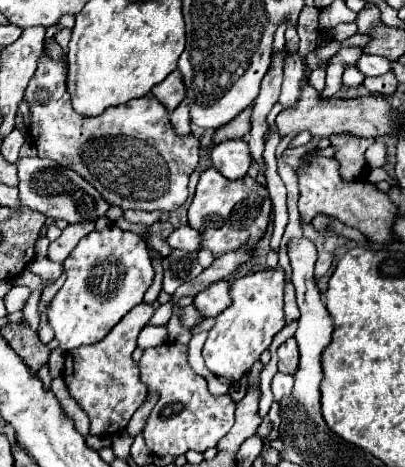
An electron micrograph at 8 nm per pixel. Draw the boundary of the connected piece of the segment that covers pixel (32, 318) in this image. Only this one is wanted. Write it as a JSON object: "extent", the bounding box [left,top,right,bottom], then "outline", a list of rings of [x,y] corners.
{"extent":[22,290,42,330],"outline":[[[34,290],[34,292],[30,294],[24,310],[22,310],[24,320],[30,324],[32,330],[38,330],[38,322],[40,322],[40,316],[38,316],[38,298],[40,298],[40,294],[42,294],[40,290]]]}

